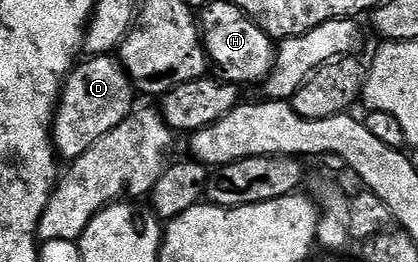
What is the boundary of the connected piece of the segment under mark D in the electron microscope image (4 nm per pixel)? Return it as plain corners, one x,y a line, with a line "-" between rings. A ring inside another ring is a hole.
111,55
88,56
86,60
80,60
68,73
55,110
53,140
58,156
68,162
88,153
93,143
109,135
137,105
137,90
122,61

